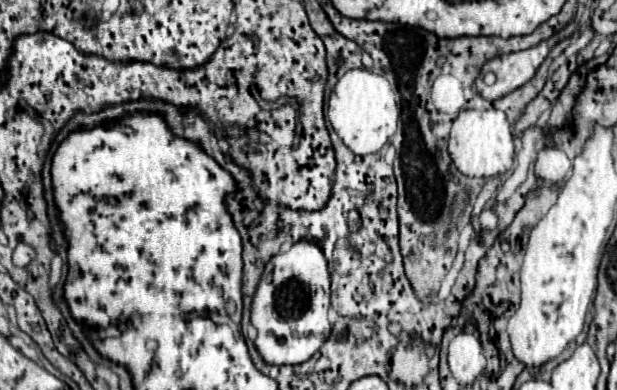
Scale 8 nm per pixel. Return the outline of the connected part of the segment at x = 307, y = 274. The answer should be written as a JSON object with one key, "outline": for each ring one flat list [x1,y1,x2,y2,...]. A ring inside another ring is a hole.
{"outline":[[302,238,294,242,288,252,272,256,264,268,264,274,252,298,252,324,258,330,256,350,260,352,264,362,280,366,280,364,302,364,308,358,312,358,312,354,316,354,322,348,322,344,328,340,332,332,328,310,330,310,330,272,322,246,316,240]]}

